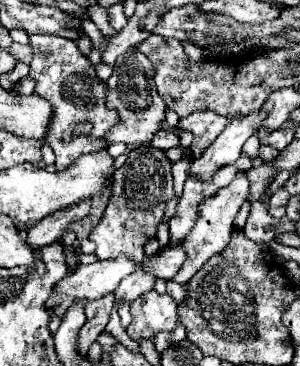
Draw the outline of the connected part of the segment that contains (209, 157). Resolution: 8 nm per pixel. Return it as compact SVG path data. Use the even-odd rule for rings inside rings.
M256 110L250 112L248 116L230 120L224 132L218 136L218 140L202 154L202 158L192 162L190 174L208 180L218 168L234 162L240 156L244 142L262 126L262 120L264 120L264 110Z

